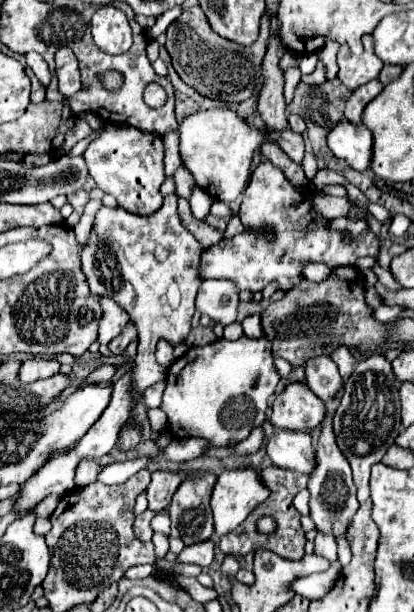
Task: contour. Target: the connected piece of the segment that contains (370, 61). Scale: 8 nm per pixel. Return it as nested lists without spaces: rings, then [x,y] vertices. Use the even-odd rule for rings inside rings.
[[[366,36],[362,56],[354,56],[350,48],[338,50],[338,66],[340,82],[346,84],[350,90],[356,90],[358,86],[378,78],[380,70],[384,68],[384,62],[374,54],[374,38]]]

